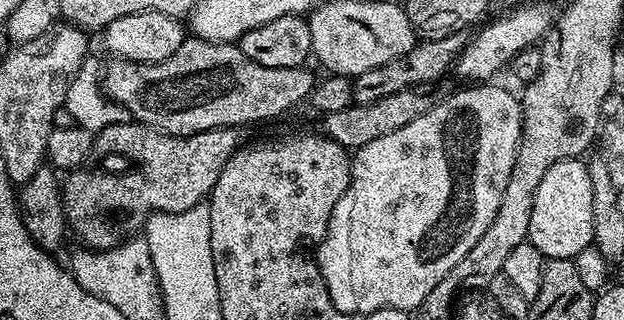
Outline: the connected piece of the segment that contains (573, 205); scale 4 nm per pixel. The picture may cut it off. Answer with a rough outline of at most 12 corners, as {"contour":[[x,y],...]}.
{"contour":[[583,158],[538,181],[527,242],[575,260],[594,243]]}

